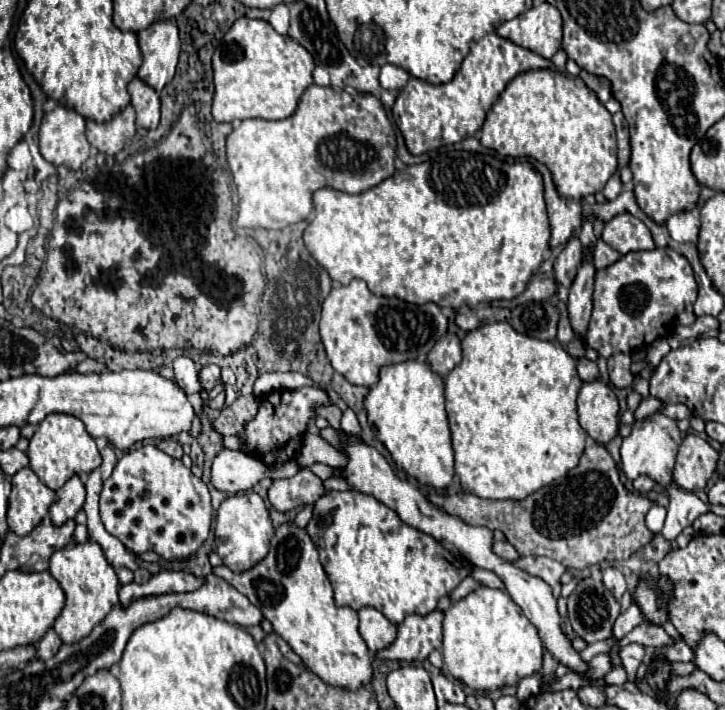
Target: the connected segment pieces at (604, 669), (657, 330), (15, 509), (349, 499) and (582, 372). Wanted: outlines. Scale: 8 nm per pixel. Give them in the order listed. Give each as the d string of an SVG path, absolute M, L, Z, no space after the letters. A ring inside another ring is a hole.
M601 653L601 655L593 657L593 661L589 663L589 667L591 667L593 677L601 677L603 679L613 669L613 663L611 663L611 657L607 653Z
M653 249L623 255L617 263L597 271L593 315L587 327L585 341L601 357L613 353L631 353L637 347L647 347L655 339L665 337L675 327L677 315L697 299L697 283L693 269L677 251Z
M29 467L17 471L7 507L9 529L17 535L29 535L49 513L53 501L55 491L45 487Z
M353 489L329 491L321 495L313 503L313 517L309 519L305 531L319 551L319 561L333 587L335 605L351 607L355 611L359 611L361 607L375 607L395 625L399 625L411 613L425 615L433 611L437 607L437 601L451 593L467 575L465 565L439 541L403 523L393 509L381 505L375 497L357 493Z
M585 357L577 359L577 371L579 371L579 377L583 381L595 381L599 379L599 373L597 373L597 363L595 361L589 361Z

